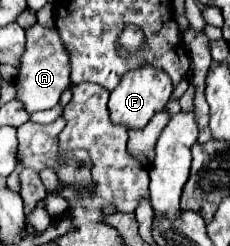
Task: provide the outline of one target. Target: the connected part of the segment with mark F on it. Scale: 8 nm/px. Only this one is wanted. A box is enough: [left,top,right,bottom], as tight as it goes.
[109,68,173,130]

